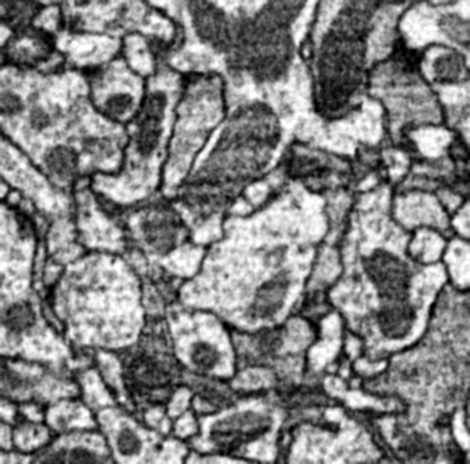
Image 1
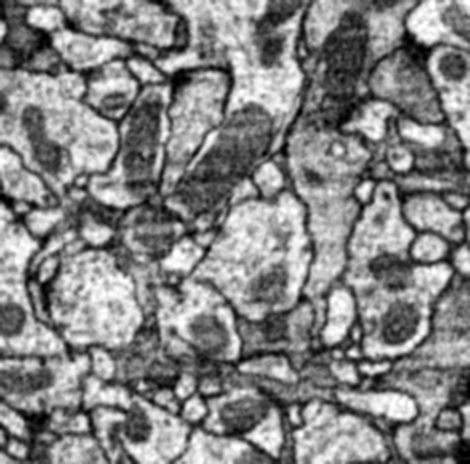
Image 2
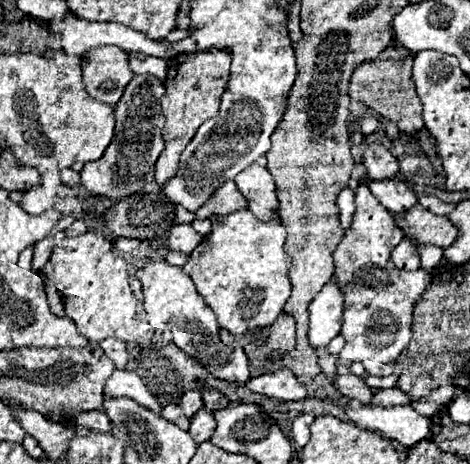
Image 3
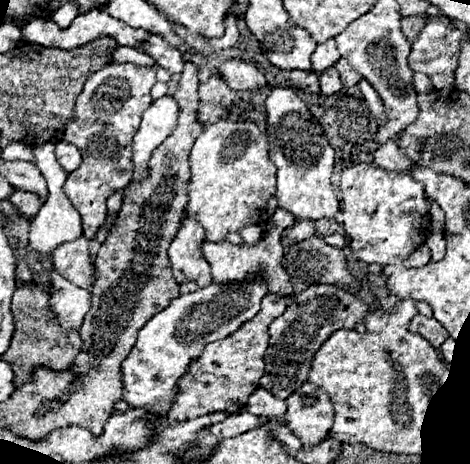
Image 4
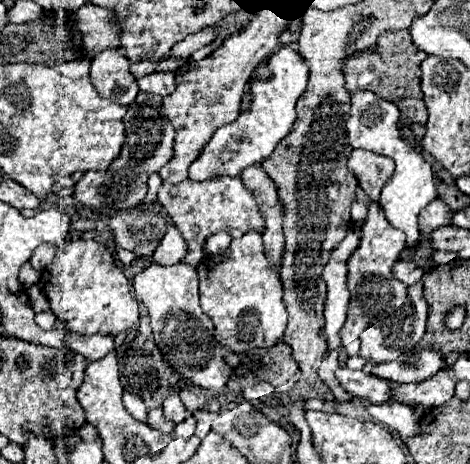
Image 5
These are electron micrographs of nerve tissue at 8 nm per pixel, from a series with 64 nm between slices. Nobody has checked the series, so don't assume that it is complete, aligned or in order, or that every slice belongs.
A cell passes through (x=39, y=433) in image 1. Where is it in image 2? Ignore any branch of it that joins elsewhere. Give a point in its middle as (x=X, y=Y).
(x=19, y=449)

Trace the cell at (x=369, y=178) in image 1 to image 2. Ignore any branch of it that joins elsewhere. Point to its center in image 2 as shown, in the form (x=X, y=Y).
(x=362, y=193)

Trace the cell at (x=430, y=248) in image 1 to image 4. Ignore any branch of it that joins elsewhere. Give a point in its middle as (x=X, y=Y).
(x=68, y=157)

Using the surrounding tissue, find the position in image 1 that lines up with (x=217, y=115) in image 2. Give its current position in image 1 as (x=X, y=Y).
(x=221, y=114)

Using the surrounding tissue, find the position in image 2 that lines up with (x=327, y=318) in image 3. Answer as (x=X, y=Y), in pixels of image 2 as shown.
(x=343, y=312)

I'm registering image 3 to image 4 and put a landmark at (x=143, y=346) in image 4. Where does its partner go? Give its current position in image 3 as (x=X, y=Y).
(x=285, y=95)

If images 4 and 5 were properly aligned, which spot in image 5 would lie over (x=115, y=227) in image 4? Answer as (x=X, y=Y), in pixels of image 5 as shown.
(x=344, y=212)

